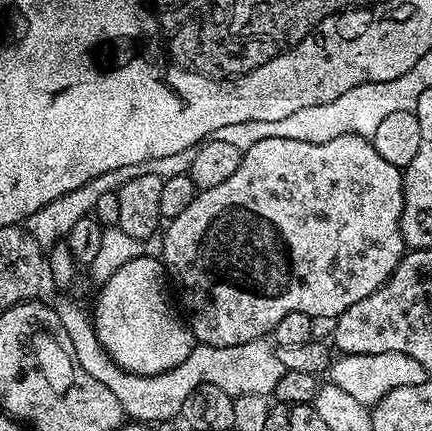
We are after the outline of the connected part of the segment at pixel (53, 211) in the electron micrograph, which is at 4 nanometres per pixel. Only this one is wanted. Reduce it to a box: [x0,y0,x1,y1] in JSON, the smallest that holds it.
[24,148,194,250]

